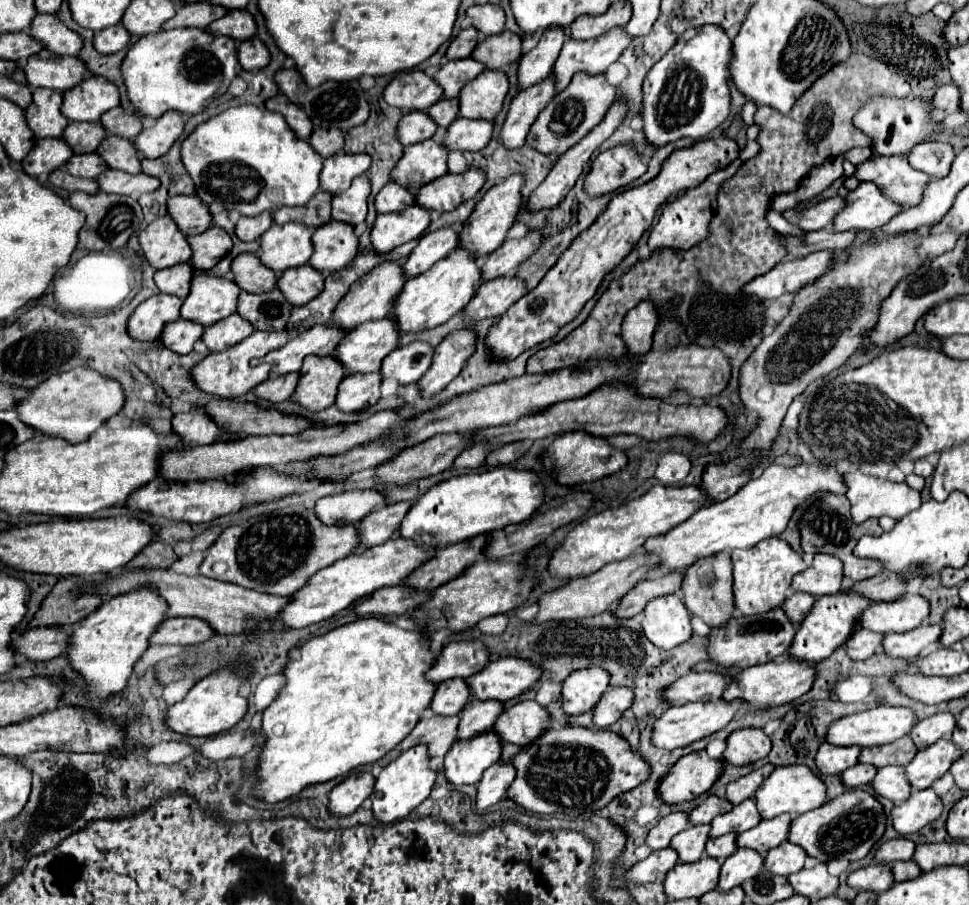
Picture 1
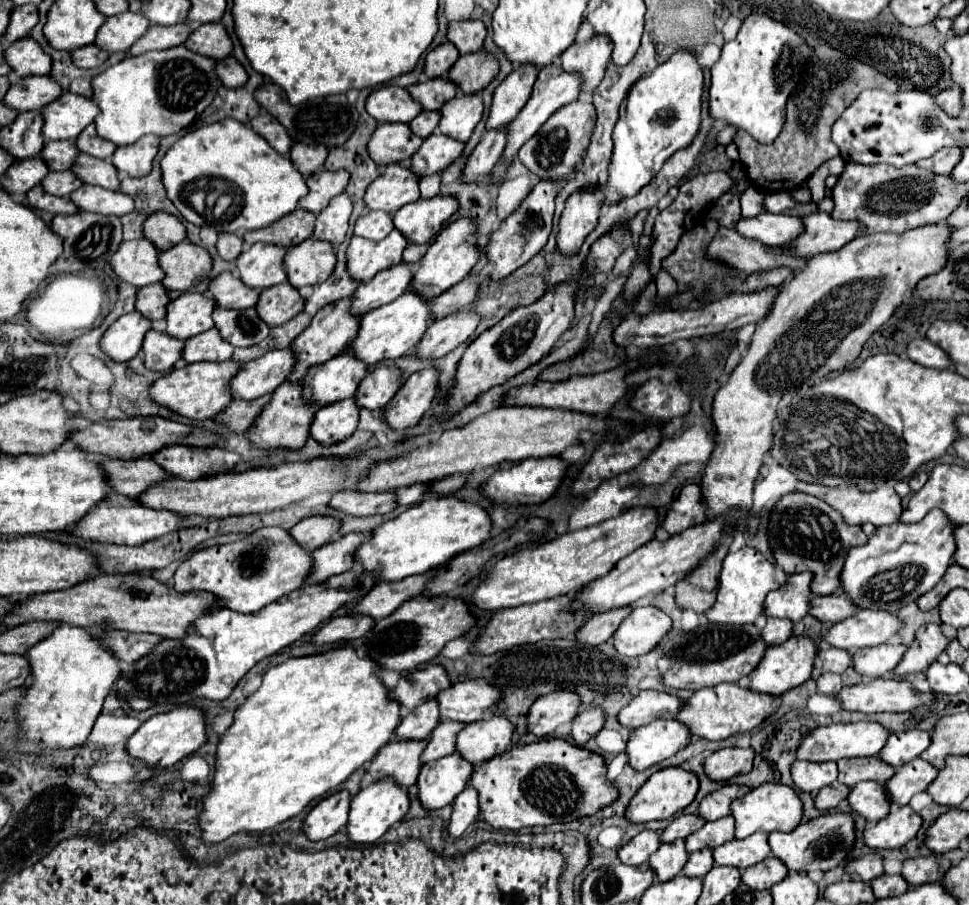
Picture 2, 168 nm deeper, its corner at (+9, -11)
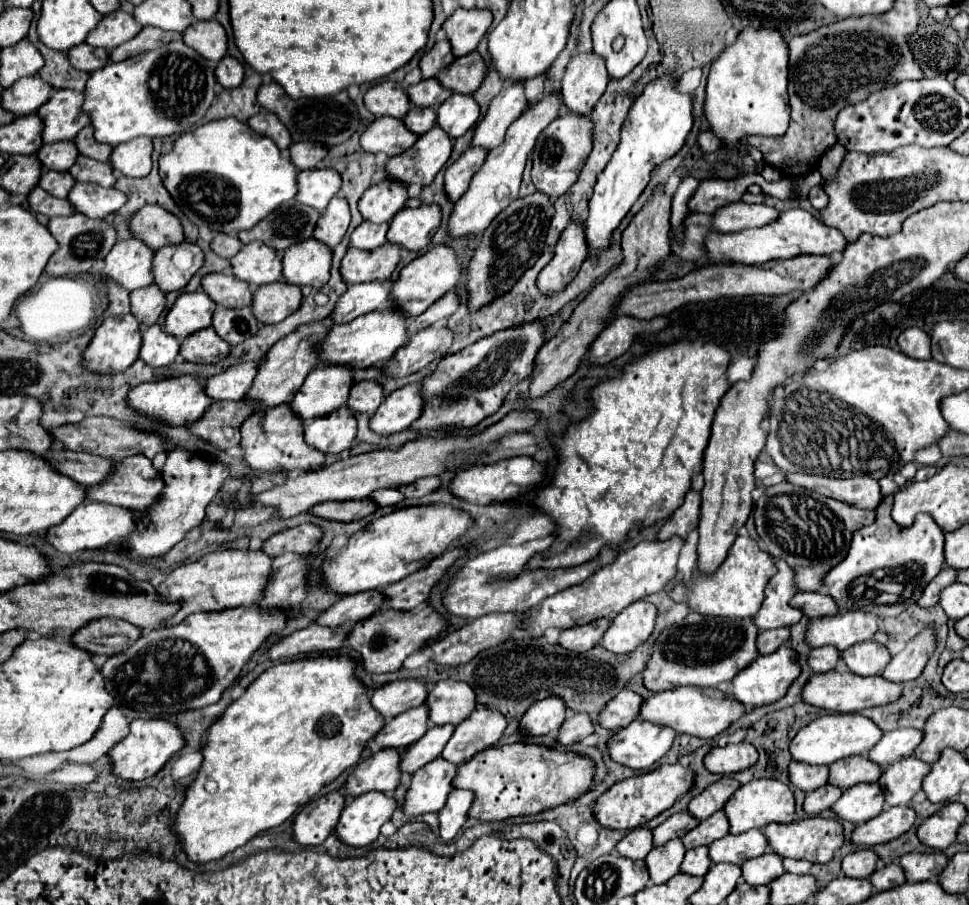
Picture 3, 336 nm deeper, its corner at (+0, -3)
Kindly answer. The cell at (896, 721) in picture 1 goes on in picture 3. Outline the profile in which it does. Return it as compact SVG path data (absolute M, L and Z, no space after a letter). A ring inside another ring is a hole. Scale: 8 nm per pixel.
M830 713L824 717L814 719L806 727L798 731L798 735L790 743L790 753L792 759L804 761L810 765L832 765L834 761L850 755L866 755L872 745L876 745L882 739L882 731L872 723L872 719L866 719L864 715L858 713ZM866 741L876 741L876 743L866 743Z

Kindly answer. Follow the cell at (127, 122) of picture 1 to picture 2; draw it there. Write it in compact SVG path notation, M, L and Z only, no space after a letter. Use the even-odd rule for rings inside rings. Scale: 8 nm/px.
M91 123L89 127L85 127L79 137L75 139L75 145L81 153L87 153L87 155L93 155L97 159L103 159L103 161L109 161L113 151L115 151L115 145L113 143L107 143L103 139L99 139L95 135L95 125Z

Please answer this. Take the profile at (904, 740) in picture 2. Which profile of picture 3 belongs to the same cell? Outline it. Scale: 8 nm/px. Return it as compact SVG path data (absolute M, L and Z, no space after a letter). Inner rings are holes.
M896 729L890 733L884 733L880 743L872 747L868 753L870 761L880 763L882 767L888 767L888 763L896 763L900 759L906 759L914 753L914 749L920 745L920 739L924 739L924 733L920 729Z

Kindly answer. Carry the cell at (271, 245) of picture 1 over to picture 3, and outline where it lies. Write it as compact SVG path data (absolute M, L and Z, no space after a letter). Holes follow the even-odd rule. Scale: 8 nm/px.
M248 243L238 255L230 259L234 267L234 275L246 281L250 287L260 287L264 283L280 281L280 263L282 253L272 251L266 243Z

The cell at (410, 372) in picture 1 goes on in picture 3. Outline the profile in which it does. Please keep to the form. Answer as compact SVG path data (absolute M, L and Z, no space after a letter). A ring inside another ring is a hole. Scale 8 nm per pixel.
M360 381L360 383L352 385L346 407L352 409L354 413L374 415L374 411L382 403L382 399L384 399L384 389L378 381Z

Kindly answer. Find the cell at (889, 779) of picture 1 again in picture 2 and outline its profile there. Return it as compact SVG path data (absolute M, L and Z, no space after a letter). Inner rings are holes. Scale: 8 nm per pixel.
M857 783L849 791L847 803L857 815L865 817L869 823L877 823L891 809L891 803L887 803L887 795L883 795L881 783Z

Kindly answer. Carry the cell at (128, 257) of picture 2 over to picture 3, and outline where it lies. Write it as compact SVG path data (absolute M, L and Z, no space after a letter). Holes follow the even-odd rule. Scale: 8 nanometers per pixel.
M130 237L112 247L106 255L102 275L114 279L128 291L152 285L152 255L150 247L144 247L140 239Z

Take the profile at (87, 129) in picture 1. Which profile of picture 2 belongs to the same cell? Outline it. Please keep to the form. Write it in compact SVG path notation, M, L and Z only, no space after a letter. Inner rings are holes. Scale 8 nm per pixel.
M55 141L55 143L45 143L41 151L41 159L53 171L67 171L71 169L71 163L75 161L77 153L79 151L75 151L73 141Z

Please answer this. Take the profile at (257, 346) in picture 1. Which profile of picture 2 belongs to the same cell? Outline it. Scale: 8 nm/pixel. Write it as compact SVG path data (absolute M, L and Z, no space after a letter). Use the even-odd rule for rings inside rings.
M227 361L227 363L191 363L185 365L183 369L173 369L169 375L157 379L151 387L149 387L149 397L161 405L167 407L173 413L179 413L187 419L193 421L205 421L215 417L219 411L223 411L223 407L227 407L227 403L231 403L231 395L225 391L229 377L235 375L235 371L239 369L237 363Z

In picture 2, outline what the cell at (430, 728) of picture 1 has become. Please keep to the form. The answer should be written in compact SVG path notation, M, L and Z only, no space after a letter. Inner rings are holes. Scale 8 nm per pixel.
M391 741L379 749L365 771L373 781L391 777L399 787L411 787L417 783L419 757L425 745L425 741Z

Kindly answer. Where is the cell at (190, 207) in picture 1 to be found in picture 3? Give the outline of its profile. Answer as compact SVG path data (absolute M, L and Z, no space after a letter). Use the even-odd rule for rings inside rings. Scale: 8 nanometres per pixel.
M148 205L136 211L130 219L130 229L154 251L184 241L184 229L180 219L170 211L164 211L164 207L156 205Z

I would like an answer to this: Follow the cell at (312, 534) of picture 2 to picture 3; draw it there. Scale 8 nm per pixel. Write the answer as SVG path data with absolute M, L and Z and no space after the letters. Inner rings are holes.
M302 523L292 529L284 529L276 535L272 535L268 541L264 541L262 549L268 555L282 555L286 551L306 555L310 553L322 539L322 527L314 523Z

